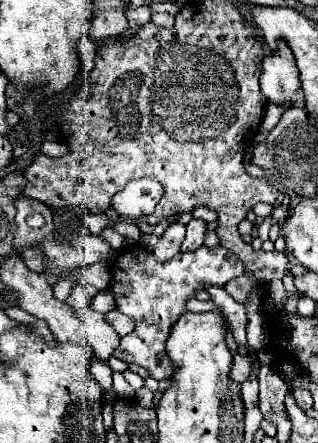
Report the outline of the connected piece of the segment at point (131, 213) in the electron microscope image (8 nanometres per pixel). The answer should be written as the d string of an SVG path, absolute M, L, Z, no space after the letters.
M136 179L130 181L124 191L118 191L110 199L118 215L124 215L130 223L136 223L138 217L150 215L162 197L162 185L156 179Z

